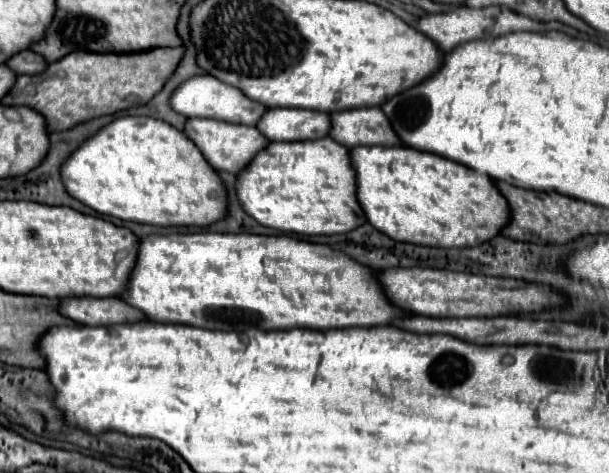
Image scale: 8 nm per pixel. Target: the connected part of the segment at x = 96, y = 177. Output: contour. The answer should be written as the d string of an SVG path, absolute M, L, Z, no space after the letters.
M125 116L91 136L63 164L67 192L99 214L153 226L211 226L225 218L227 188L183 132L149 116Z

